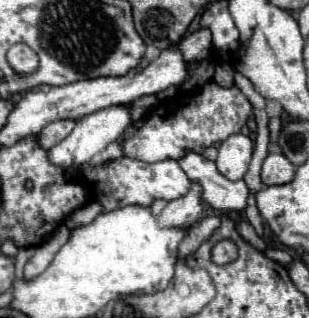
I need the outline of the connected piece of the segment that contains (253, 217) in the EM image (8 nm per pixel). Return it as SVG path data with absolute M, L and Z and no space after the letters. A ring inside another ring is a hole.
M253 195L249 197L249 205L247 205L247 209L245 209L245 215L247 215L247 221L253 225L253 229L255 229L255 233L261 237L263 235L263 219L261 219L261 215L259 215L259 211L257 211L257 207L255 207L255 201L253 201Z

